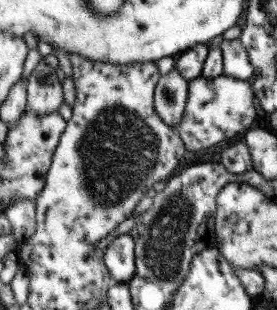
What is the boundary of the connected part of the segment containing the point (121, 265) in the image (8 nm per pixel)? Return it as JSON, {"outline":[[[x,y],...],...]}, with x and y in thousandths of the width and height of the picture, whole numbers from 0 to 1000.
{"outline":[[[466,755],[419,761],[372,810],[372,855],[408,913],[477,897],[484,855],[484,774]]]}

